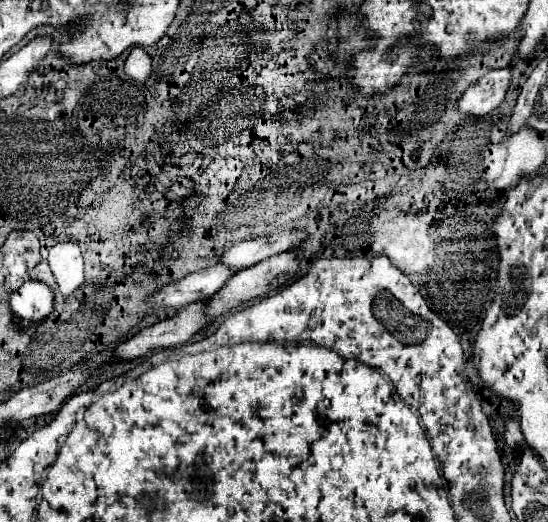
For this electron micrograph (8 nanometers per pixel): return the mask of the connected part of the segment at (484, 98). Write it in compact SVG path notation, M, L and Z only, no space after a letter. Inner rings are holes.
M509 67L489 71L463 91L463 95L457 99L457 111L473 117L489 115L501 105L505 91L509 87L509 79L511 79Z

